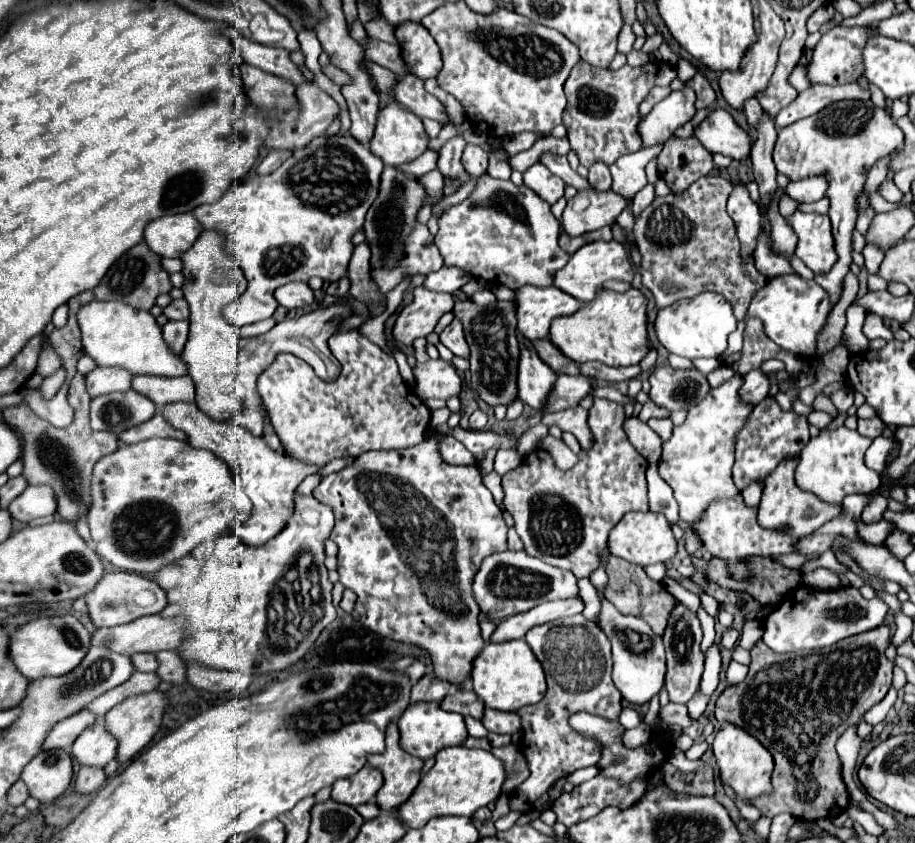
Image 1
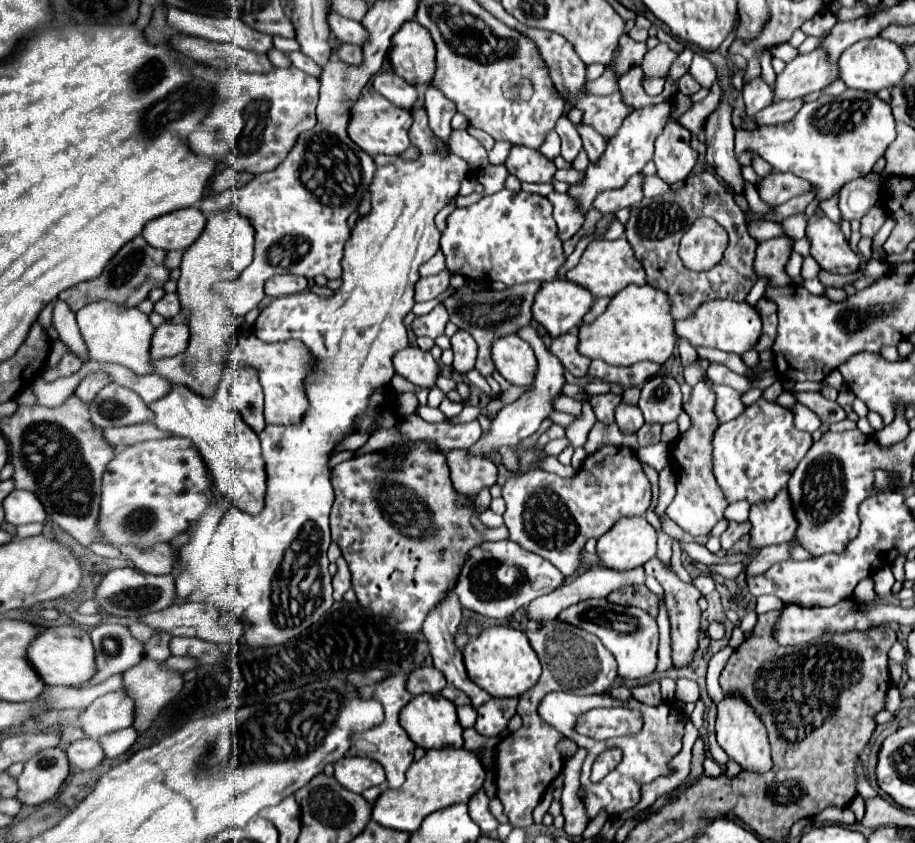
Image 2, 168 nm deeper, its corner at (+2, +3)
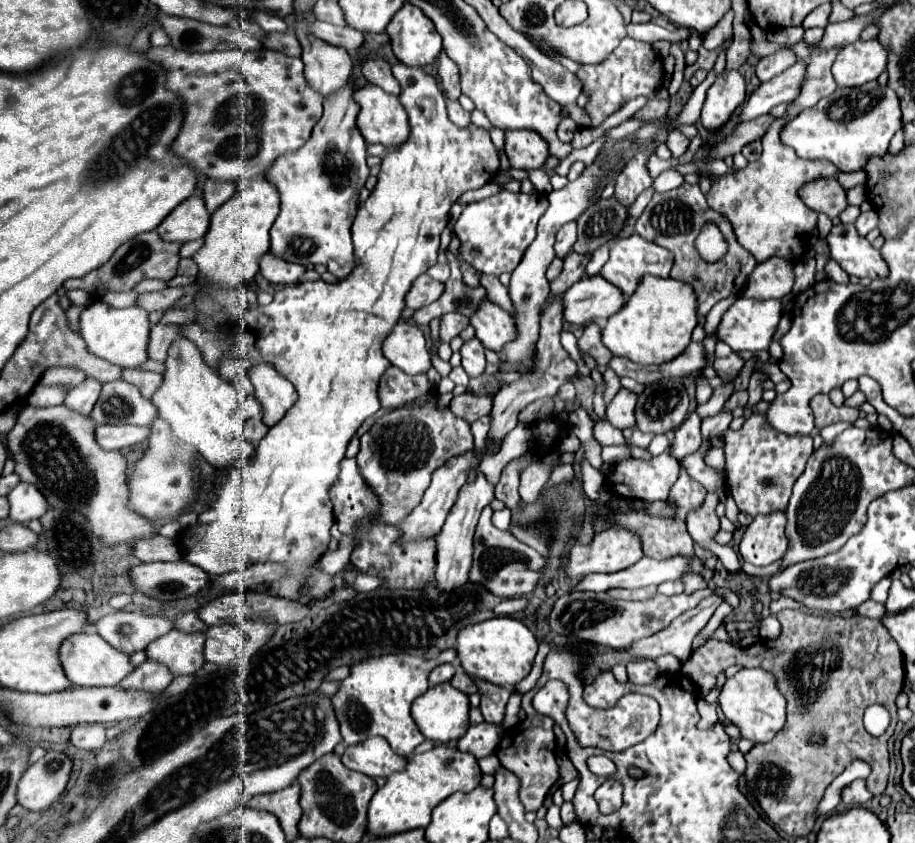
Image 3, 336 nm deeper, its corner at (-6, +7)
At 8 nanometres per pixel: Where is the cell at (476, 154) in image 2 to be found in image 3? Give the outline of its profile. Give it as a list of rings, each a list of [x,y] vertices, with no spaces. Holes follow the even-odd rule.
[[[446,99],[446,105],[448,105],[448,117],[450,117],[450,121],[452,121],[456,127],[464,129],[464,125],[470,125],[470,113],[466,113],[466,111],[460,107],[458,101],[448,101],[448,99]]]

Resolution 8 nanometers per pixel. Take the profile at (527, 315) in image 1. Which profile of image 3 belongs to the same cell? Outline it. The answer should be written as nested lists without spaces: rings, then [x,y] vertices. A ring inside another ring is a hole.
[[[600,275],[582,277],[564,295],[564,321],[570,325],[582,325],[588,319],[608,319],[622,305],[622,293]]]

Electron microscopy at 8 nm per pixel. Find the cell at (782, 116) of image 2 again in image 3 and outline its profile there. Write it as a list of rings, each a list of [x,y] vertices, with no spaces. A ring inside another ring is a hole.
[[[762,115],[758,119],[752,119],[752,121],[744,121],[736,127],[736,133],[732,137],[728,137],[724,143],[718,143],[714,145],[714,149],[710,151],[710,157],[728,157],[728,155],[734,155],[738,153],[746,143],[752,143],[756,139],[762,139],[762,135],[766,133],[766,129],[772,125],[776,117],[774,115]]]

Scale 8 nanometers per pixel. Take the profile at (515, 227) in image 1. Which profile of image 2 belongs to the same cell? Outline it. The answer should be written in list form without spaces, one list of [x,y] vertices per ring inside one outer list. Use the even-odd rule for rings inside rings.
[[[502,189],[494,195],[484,195],[474,205],[454,209],[440,247],[446,255],[448,271],[472,281],[502,281],[506,287],[524,281],[552,281],[566,261],[562,241],[556,237],[550,201],[526,191],[512,193]]]

